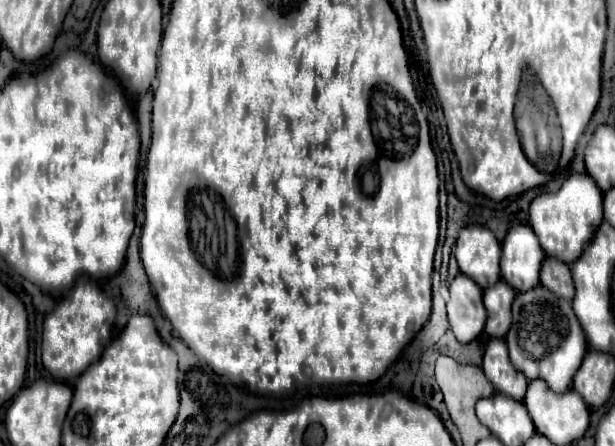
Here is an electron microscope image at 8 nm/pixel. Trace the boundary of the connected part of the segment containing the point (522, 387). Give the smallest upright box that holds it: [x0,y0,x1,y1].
[482,339,528,401]

